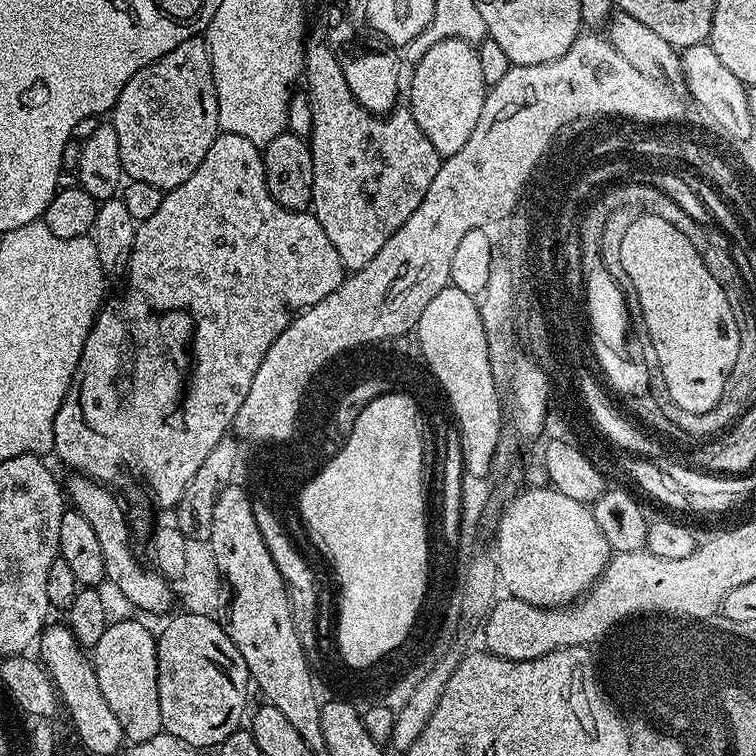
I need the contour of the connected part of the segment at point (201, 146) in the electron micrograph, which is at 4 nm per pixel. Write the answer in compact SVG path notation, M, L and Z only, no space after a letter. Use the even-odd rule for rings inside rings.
M192 36L182 42L182 46L174 46L170 54L158 58L158 62L150 62L150 66L138 70L138 74L122 86L122 94L118 94L110 113L110 123L114 134L118 134L118 154L128 180L150 182L150 186L158 186L161 190L182 186L182 182L198 170L202 158L206 158L206 150L214 146L221 133L218 98L205 37Z

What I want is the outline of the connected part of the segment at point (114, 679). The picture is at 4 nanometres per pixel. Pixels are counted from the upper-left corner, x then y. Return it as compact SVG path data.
M116 620L98 638L94 649L94 667L102 698L122 725L125 741L137 744L162 731L162 710L158 702L157 637L140 620Z

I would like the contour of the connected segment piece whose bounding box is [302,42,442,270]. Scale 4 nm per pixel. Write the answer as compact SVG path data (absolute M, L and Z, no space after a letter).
M309 43L305 47L302 80L303 83L308 83L306 91L310 98L310 106L314 110L314 126L310 137L312 157L314 158L314 186L312 187L310 211L318 218L322 230L326 230L326 238L330 238L334 250L338 250L338 258L342 258L345 269L364 268L366 262L370 262L370 258L374 258L374 254L378 254L378 250L382 250L382 246L386 246L386 242L395 234L398 226L402 226L402 222L406 222L406 218L410 218L410 214L414 214L414 210L418 210L422 198L426 198L426 190L430 190L430 182L434 182L434 174L438 174L442 157L438 154L438 150L434 150L430 138L426 138L424 131L418 127L418 122L414 122L411 108L397 106L383 116L375 116L372 112L367 112L354 98L354 94L350 94L350 86L346 86L346 74L342 74L342 66L336 55L328 49L327 43Z

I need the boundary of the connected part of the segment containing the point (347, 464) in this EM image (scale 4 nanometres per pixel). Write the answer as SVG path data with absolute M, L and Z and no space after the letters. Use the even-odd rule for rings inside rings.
M381 391L380 396L371 400L358 414L357 421L354 422L354 431L350 437L348 449L338 451L340 456L336 461L326 466L324 476L314 478L310 475L302 484L304 489L300 492L300 516L304 519L309 534L320 539L325 554L332 559L332 568L336 571L337 582L340 583L338 598L342 602L342 608L338 612L340 621L338 619L335 621L334 631L339 634L339 644L342 645L341 649L344 651L344 656L350 662L367 662L372 660L372 652L385 652L388 644L396 644L398 630L404 626L404 620L408 620L412 616L412 604L425 602L421 597L422 589L420 588L420 514L422 514L422 524L430 524L430 506L424 501L423 422L425 423L419 405L407 391Z

